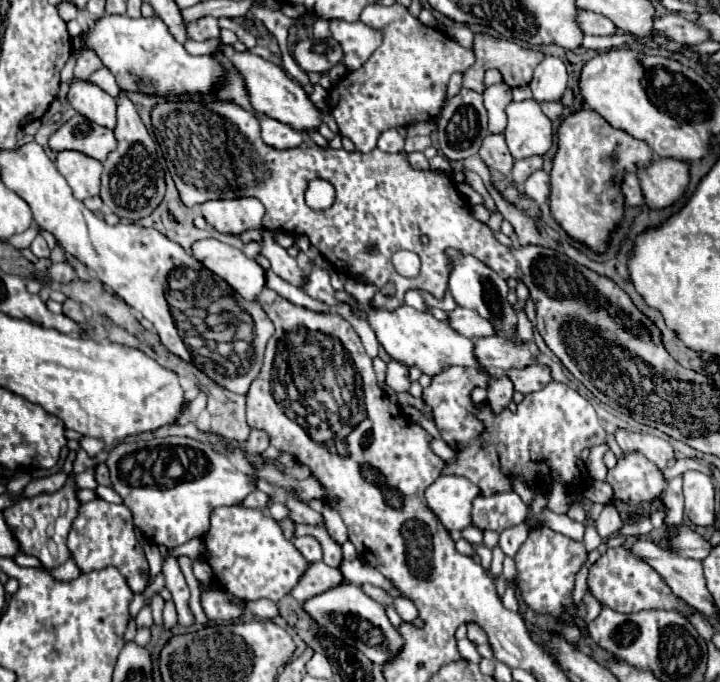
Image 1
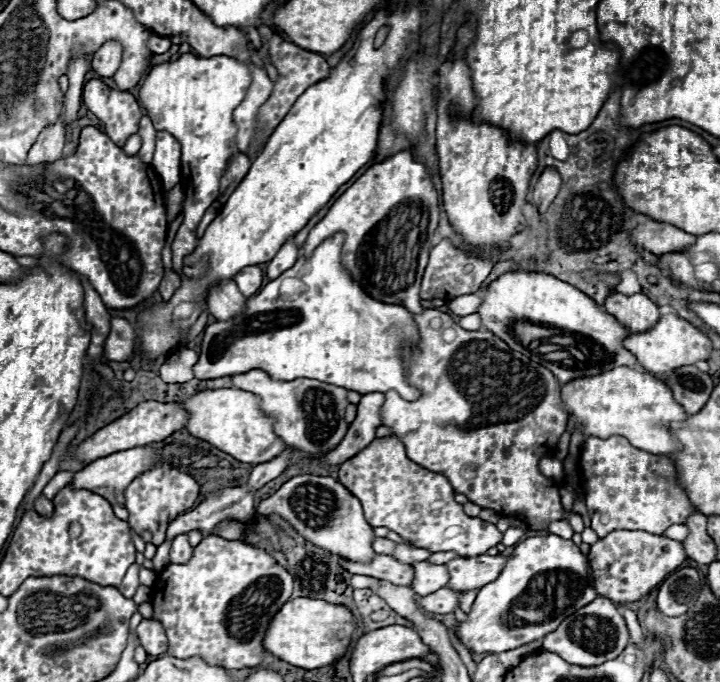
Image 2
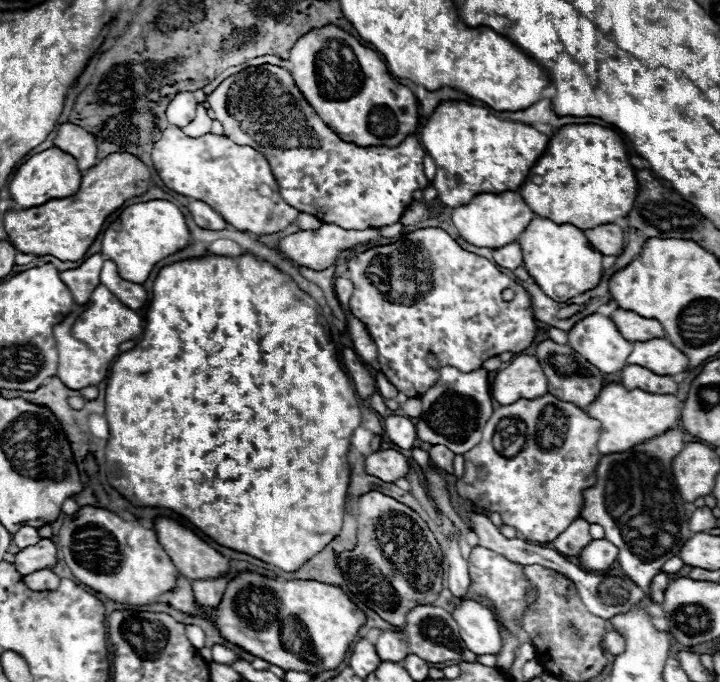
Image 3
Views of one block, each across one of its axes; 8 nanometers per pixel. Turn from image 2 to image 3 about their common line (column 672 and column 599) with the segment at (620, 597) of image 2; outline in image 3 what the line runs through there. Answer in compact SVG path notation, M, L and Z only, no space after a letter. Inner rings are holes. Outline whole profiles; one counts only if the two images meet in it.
M604 538L604 540L594 540L590 546L586 546L580 556L580 562L592 572L604 572L616 562L616 556L618 548Z

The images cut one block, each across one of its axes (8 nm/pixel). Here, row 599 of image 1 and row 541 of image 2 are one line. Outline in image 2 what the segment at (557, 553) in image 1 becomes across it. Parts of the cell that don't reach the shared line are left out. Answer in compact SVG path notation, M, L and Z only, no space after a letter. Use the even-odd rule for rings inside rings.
M556 534L530 536L514 546L514 552L508 556L508 562L502 568L500 576L490 582L490 586L482 586L478 590L468 618L464 622L458 622L454 632L462 646L474 654L500 654L554 632L554 628L558 628L566 616L574 614L578 608L584 608L596 596L598 594L592 586L590 564L572 540L564 540ZM510 608L540 610L542 622L508 628L502 622L502 616L508 614Z

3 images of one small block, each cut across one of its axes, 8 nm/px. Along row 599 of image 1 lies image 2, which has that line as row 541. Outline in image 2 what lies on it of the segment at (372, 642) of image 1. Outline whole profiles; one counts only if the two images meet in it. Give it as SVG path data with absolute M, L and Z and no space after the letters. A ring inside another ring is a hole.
M314 474L294 476L286 484L282 484L274 496L262 500L256 506L256 512L258 514L278 512L284 520L290 522L290 526L300 536L310 540L314 546L334 552L346 560L366 562L370 560L370 556L374 556L374 550L370 548L374 532L372 526L364 520L358 498L346 492L346 488L342 488L342 484L330 476L314 476Z

